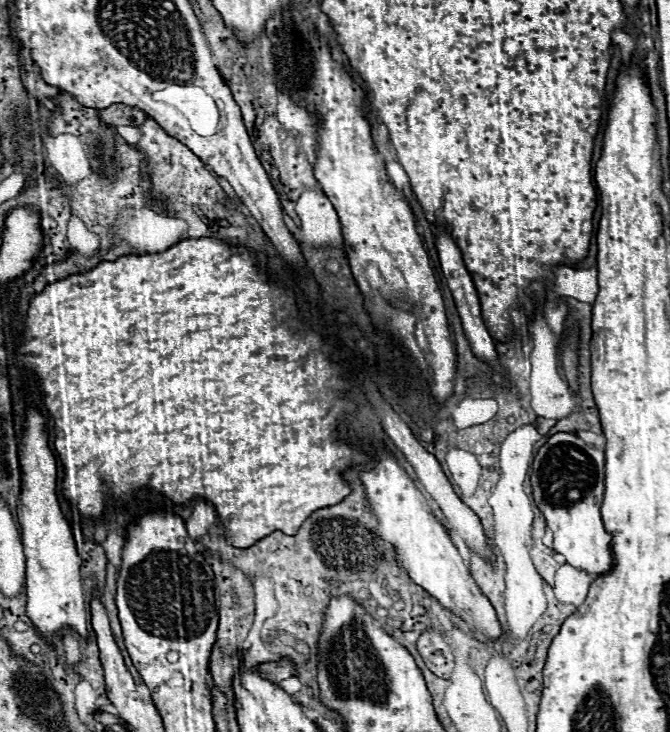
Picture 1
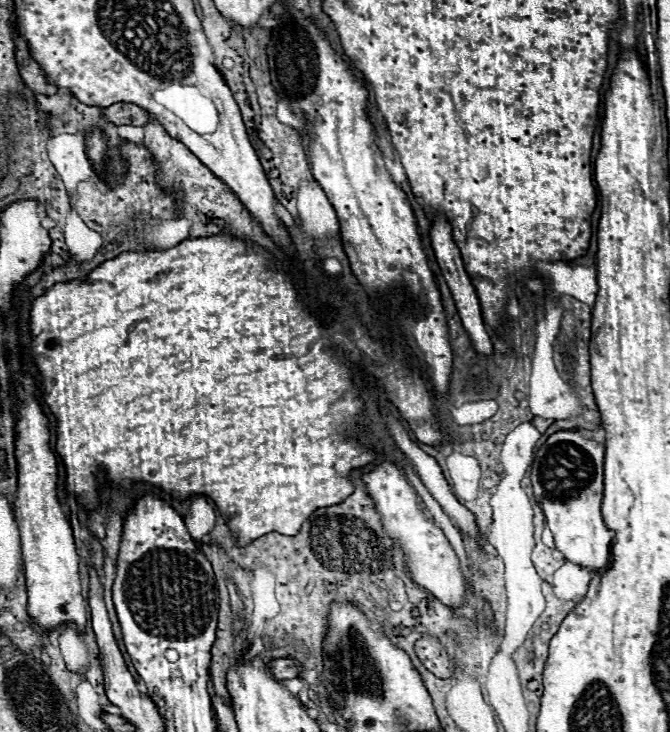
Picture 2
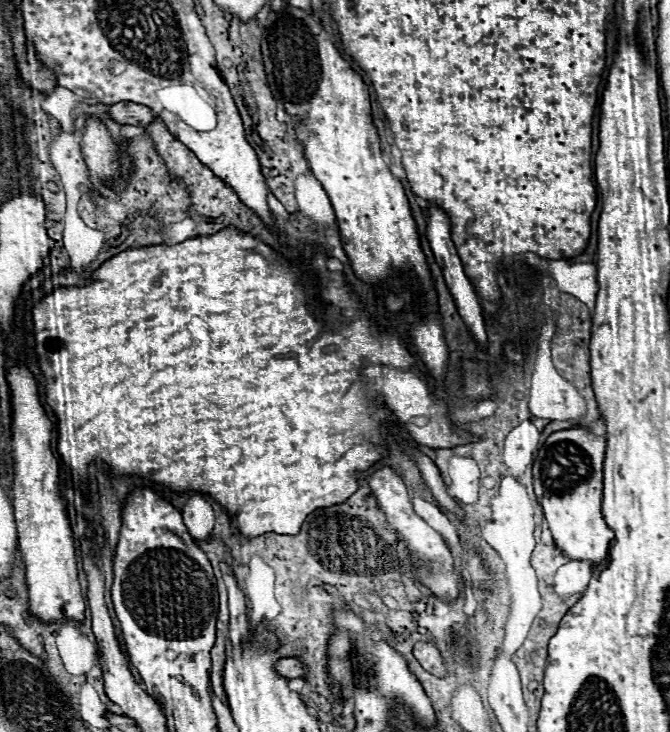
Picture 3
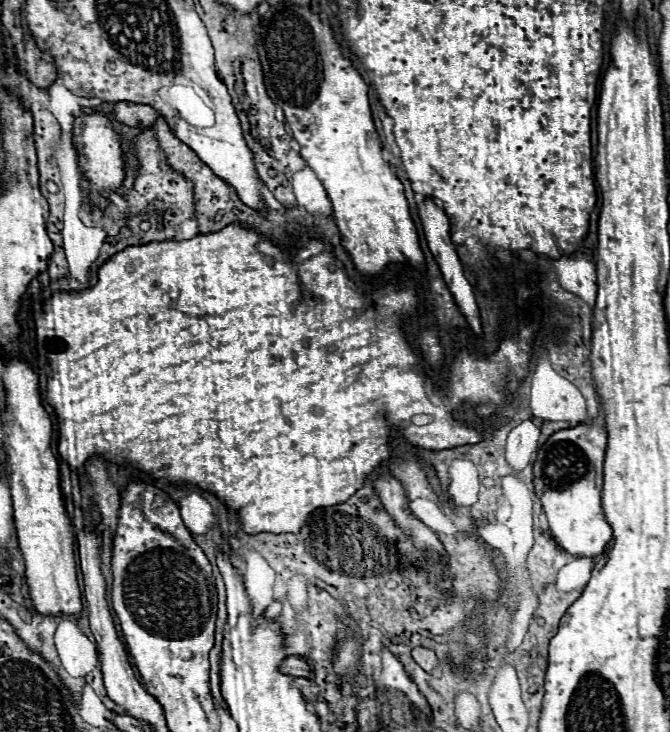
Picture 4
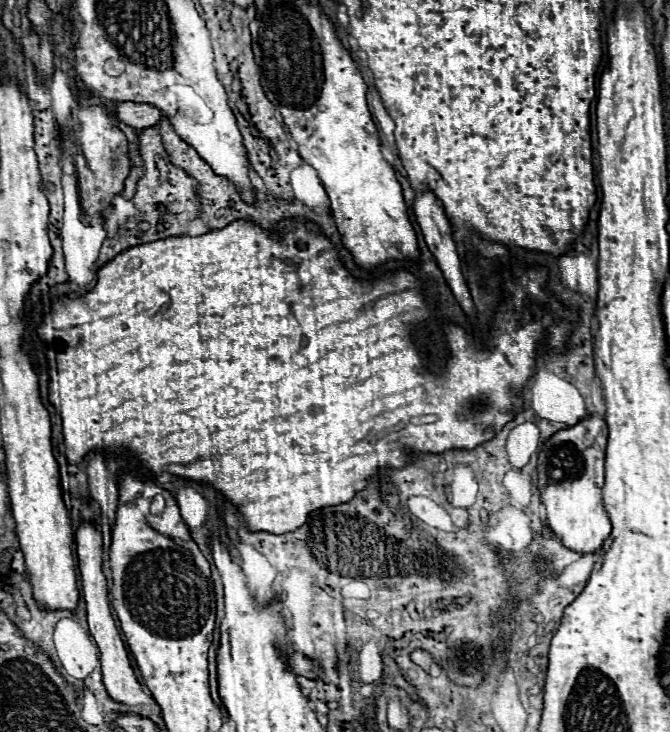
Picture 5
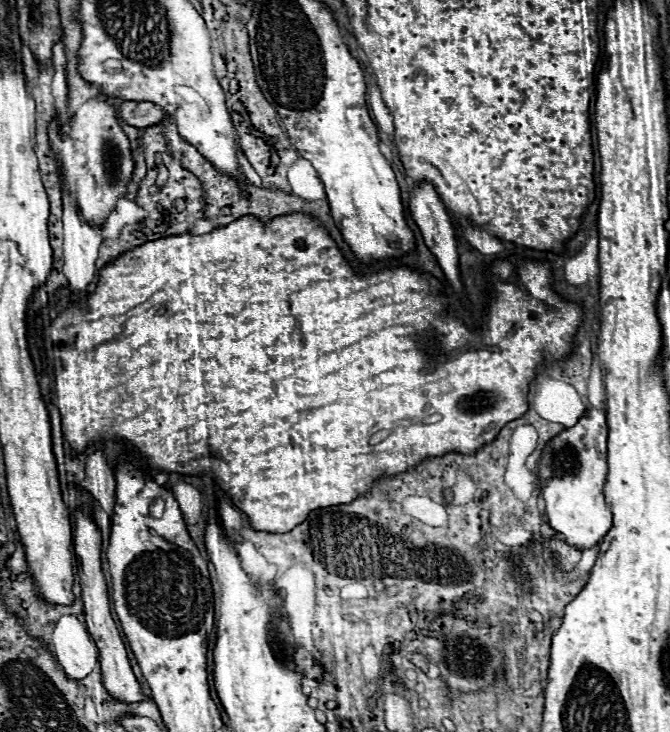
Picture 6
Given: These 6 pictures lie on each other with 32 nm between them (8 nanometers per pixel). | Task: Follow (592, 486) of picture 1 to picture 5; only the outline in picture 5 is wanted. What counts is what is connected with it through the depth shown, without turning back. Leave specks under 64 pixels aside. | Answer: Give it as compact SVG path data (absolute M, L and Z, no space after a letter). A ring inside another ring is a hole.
M594 414L572 428L556 432L546 440L536 462L536 488L546 506L548 526L554 536L572 552L600 554L602 544L612 532L608 514L602 504L604 456L606 456L604 420Z

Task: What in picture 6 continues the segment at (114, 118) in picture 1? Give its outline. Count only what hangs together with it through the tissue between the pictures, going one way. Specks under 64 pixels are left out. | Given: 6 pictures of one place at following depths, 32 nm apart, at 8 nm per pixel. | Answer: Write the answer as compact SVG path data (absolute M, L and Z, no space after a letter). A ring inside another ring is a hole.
M122 102L118 108L120 120L134 128L156 126L164 120L164 110L152 102Z

